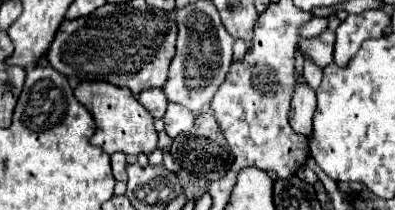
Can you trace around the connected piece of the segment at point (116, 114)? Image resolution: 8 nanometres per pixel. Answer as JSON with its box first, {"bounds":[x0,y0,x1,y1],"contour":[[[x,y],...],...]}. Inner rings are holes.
{"bounds":[74,82,158,154],"contour":[[[82,82],[76,90],[74,96],[80,104],[88,108],[88,112],[94,116],[96,122],[96,132],[90,140],[90,144],[100,146],[106,154],[114,152],[124,152],[124,154],[150,154],[156,150],[158,134],[154,130],[154,118],[148,114],[148,110],[132,96],[128,88],[112,86],[108,82]]]}

